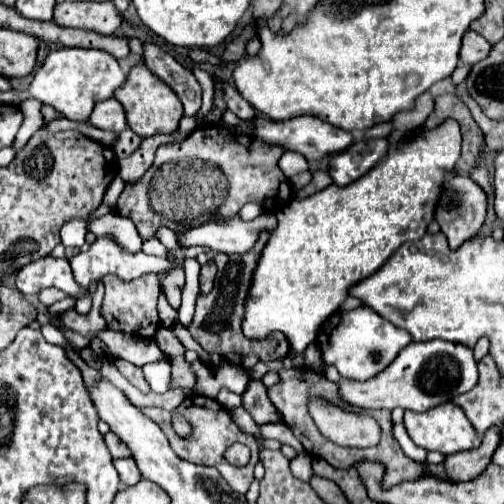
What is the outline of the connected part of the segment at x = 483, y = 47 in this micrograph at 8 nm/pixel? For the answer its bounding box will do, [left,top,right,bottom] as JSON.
[459,31,491,65]

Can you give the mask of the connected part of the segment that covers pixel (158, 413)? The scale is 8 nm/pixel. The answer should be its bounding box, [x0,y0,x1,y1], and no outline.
[141,395,259,495]

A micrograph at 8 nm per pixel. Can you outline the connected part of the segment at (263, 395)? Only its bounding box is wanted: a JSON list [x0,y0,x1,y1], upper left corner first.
[243,379,279,423]

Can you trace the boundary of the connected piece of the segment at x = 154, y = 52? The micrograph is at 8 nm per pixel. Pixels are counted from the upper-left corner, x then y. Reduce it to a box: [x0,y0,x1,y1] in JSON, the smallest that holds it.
[143,43,201,117]

